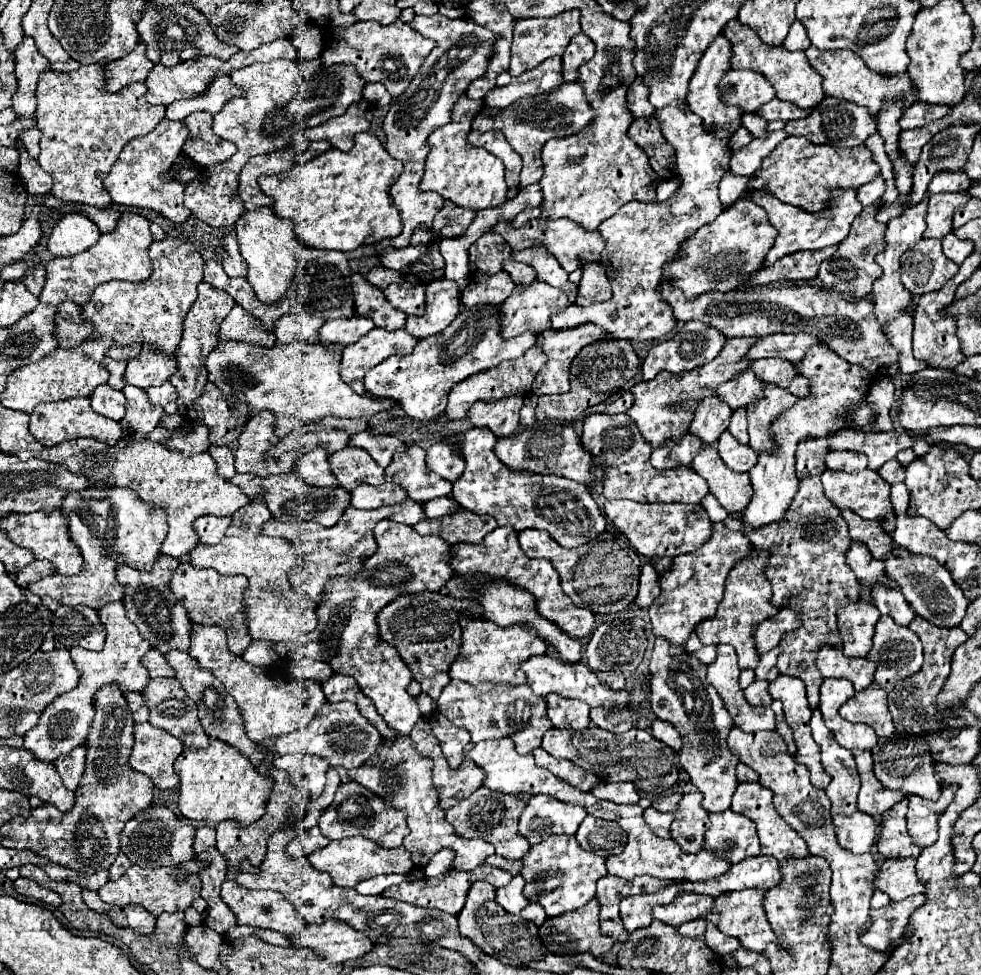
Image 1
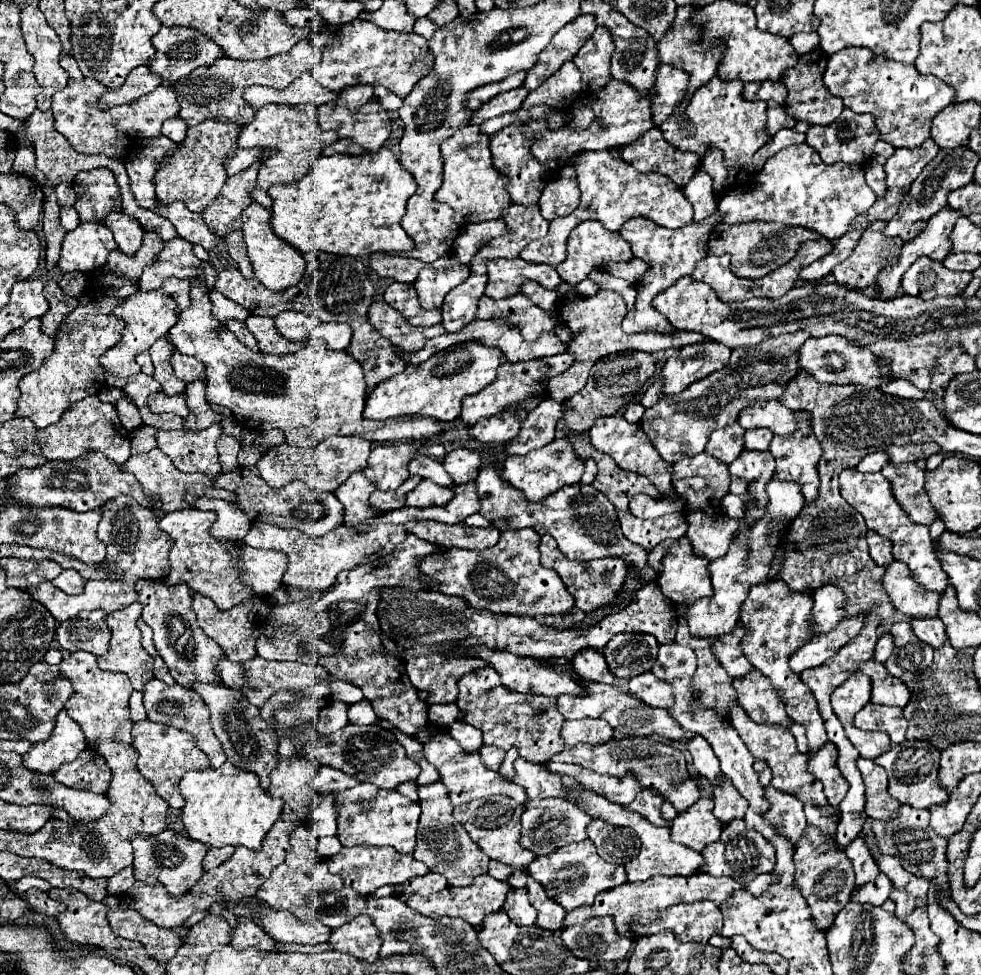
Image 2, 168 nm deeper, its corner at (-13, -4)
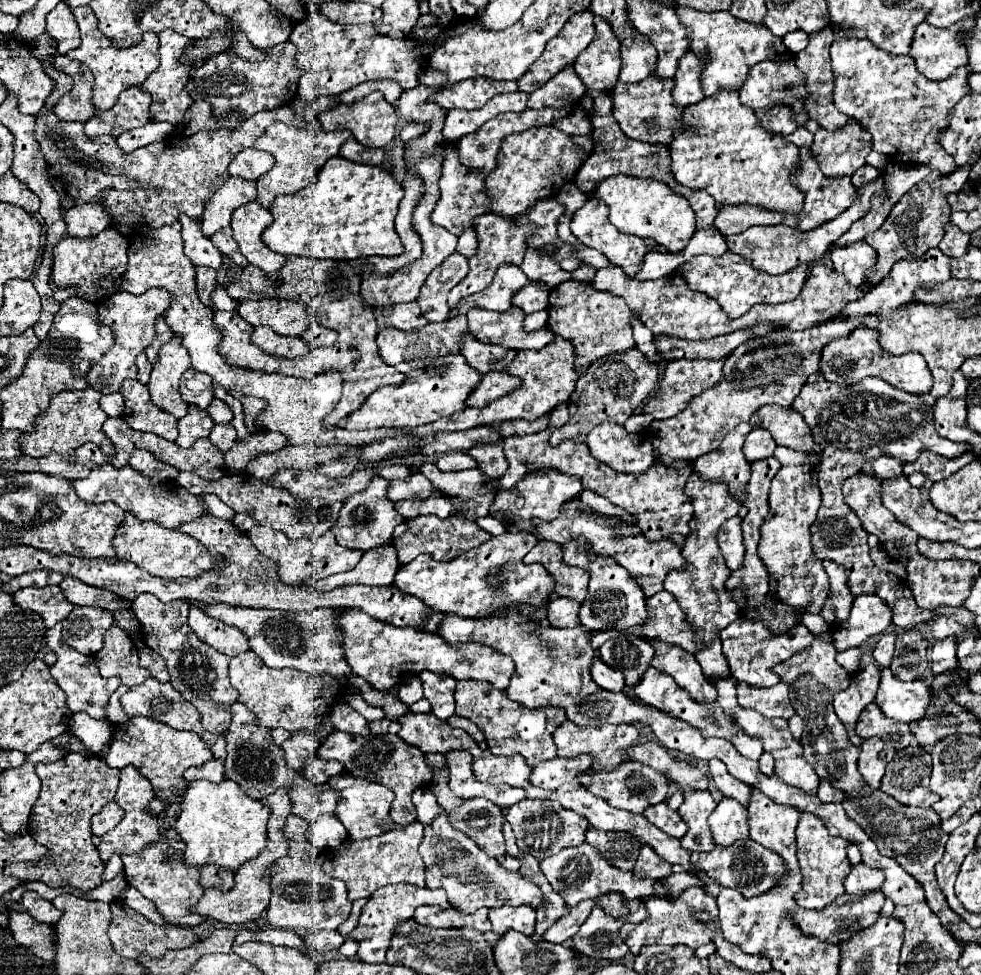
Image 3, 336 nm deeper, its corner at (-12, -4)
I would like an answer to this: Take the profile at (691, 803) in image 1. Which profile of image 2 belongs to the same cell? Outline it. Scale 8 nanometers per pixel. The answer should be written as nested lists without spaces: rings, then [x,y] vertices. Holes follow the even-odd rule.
[[[699,799],[695,805],[675,817],[671,839],[675,843],[683,843],[685,847],[693,847],[693,851],[701,851],[705,845],[717,841],[721,835],[721,827],[711,811],[713,801]]]

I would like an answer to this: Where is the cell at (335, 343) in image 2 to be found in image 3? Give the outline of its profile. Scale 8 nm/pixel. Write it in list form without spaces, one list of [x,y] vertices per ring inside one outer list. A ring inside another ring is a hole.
[[[312,323],[302,337],[310,343],[310,347],[334,347],[338,341],[338,331],[330,331],[328,327],[322,327],[320,323]]]

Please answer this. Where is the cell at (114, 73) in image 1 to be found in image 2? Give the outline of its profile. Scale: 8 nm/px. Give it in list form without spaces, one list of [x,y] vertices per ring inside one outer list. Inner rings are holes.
[[[137,67],[135,71],[131,71],[131,75],[127,77],[127,81],[123,83],[121,89],[117,91],[107,91],[101,99],[99,99],[99,109],[111,109],[115,105],[127,105],[137,101],[141,95],[147,95],[151,91],[155,91],[159,85],[163,83],[163,79],[159,79],[159,75],[151,75],[149,67]]]

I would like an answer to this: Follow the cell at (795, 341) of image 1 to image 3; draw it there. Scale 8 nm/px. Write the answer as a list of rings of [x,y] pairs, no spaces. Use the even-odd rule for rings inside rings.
[[[858,327],[854,333],[850,333],[846,339],[834,339],[822,349],[822,359],[820,359],[820,373],[824,379],[830,383],[856,383],[862,381],[864,377],[880,377],[886,383],[894,385],[900,391],[906,393],[928,393],[932,387],[932,375],[930,369],[920,353],[906,353],[900,357],[894,357],[886,353],[882,347],[878,347],[878,335],[872,329]]]

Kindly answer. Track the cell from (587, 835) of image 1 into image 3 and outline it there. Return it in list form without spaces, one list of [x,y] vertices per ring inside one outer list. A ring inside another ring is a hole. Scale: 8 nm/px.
[[[588,827],[586,841],[594,845],[610,865],[618,869],[632,869],[638,859],[638,839],[626,835],[624,831],[598,831]]]

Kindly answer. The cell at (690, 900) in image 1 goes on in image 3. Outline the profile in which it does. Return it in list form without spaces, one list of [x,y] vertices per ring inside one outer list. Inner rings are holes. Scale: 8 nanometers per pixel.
[[[688,887],[678,899],[668,901],[668,899],[654,899],[654,897],[646,897],[642,899],[644,907],[648,911],[648,917],[642,923],[626,923],[626,927],[622,927],[620,935],[624,939],[624,943],[630,947],[630,951],[634,955],[640,953],[640,945],[652,945],[652,943],[664,943],[664,945],[688,945],[690,949],[696,949],[700,945],[712,943],[712,935],[716,931],[718,925],[718,905],[716,899],[712,895],[706,895],[704,889],[700,887]],[[696,911],[706,911],[710,915],[710,921],[700,921],[694,917]]]

